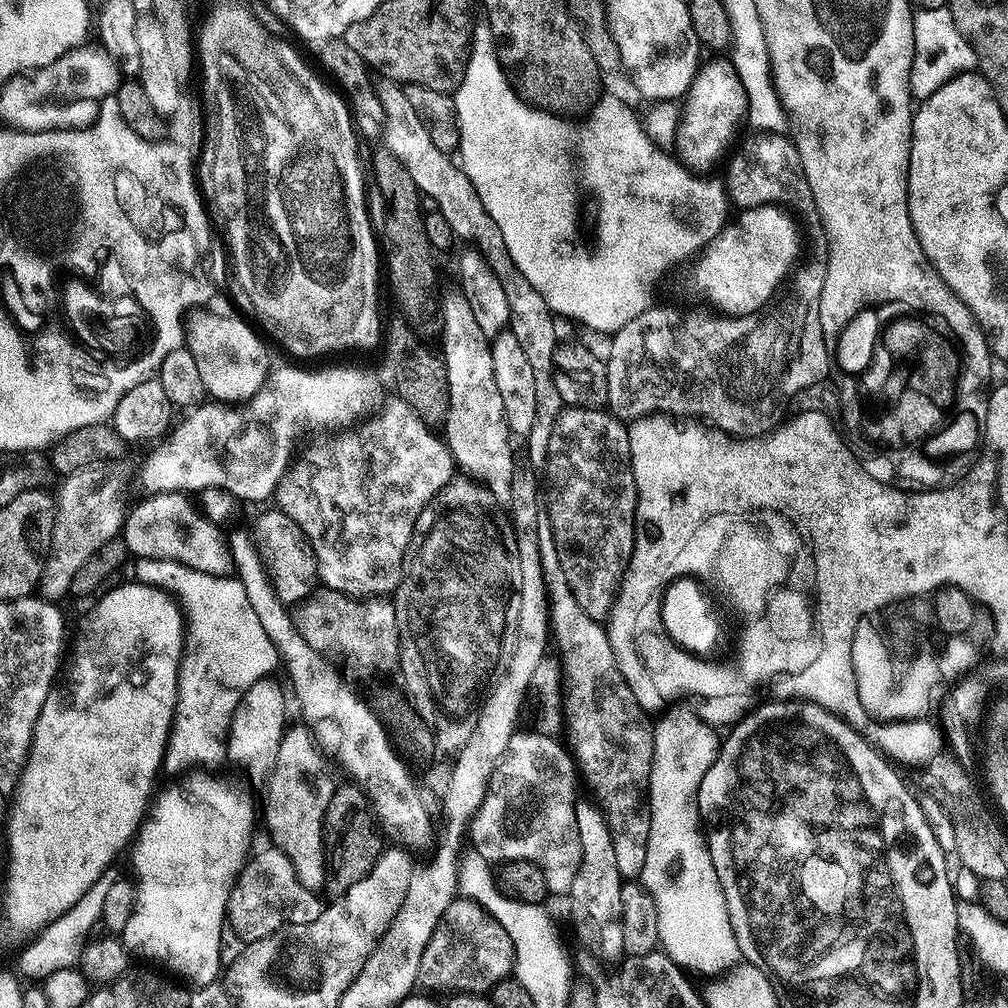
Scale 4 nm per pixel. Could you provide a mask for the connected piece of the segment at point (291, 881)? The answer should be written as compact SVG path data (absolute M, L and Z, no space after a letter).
M267 847L247 857L228 896L227 923L248 942L279 933L289 926L314 922L326 907L317 893L298 882L298 874L294 874L294 866L290 866L290 858L286 858L281 848Z

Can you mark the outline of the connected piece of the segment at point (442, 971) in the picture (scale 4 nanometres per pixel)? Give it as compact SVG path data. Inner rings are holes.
M458 896L431 935L422 952L417 983L423 988L449 993L485 995L515 969L513 942L506 930L473 900Z

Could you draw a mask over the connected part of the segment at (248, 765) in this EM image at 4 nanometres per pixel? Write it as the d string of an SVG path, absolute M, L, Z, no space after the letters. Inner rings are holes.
M275 679L259 680L246 692L238 702L232 715L230 730L228 731L229 761L233 760L240 768L245 768L252 776L267 777L276 762L278 746L284 736L288 708L284 705L284 694Z

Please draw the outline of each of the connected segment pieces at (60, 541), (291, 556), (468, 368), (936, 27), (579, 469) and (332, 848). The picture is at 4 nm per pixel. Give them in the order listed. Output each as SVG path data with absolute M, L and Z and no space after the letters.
M97 466L71 472L59 481L60 489L55 489L56 517L54 518L54 530L52 531L52 551L48 553L48 561L44 564L44 573L38 585L38 592L45 600L60 602L72 590L72 579L78 574L80 567L85 564L86 558L99 550L103 544L117 539L121 535L125 524L126 506L120 495L124 492L124 476L116 469L116 466Z
M279 510L264 512L256 520L254 539L261 562L272 580L272 586L284 605L296 606L308 599L318 588L316 555L299 526Z
M479 327L472 329L464 337L455 341L456 352L443 353L444 365L448 371L448 417L443 423L443 439L448 449L452 451L453 461L464 472L469 472L476 480L482 480L490 491L496 495L500 504L507 505L512 494L512 443L513 437L508 431L508 423L504 417L502 406L502 394L498 392L496 378L494 376L494 361L492 360L492 349L489 341L485 339Z
M916 8L912 21L914 62L910 70L910 86L913 97L921 102L958 74L973 71L977 67L977 58L974 46L958 32L948 8Z
M568 406L560 413L548 442L546 455L548 455L548 484L552 487L552 497L546 500L546 514L550 518L550 526L554 534L554 542L558 550L558 558L562 562L562 570L566 574L566 582L570 582L570 590L574 598L578 598L578 606L590 614L590 618L604 622L612 610L616 600L616 593L620 591L620 583L624 581L624 574L632 563L632 553L636 550L636 479L632 469L632 445L630 432L624 429L625 421L608 410L585 410L579 406Z
M355 782L345 783L337 783L336 792L330 798L330 806L326 806L324 815L324 862L328 865L326 892L332 898L346 894L354 882L362 882L382 851L382 836L364 789Z

